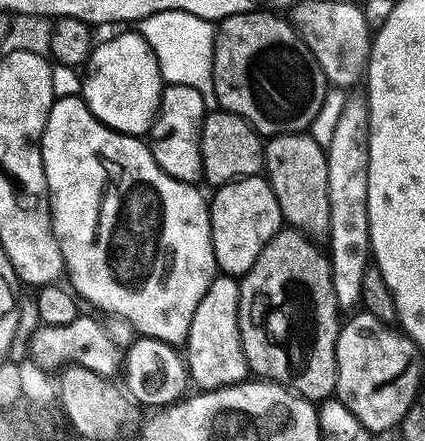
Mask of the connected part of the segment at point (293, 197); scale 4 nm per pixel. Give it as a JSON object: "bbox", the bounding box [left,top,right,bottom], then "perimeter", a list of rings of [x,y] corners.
{"bbox":[265,133,329,241],"perimeter":[[[308,133],[274,135],[265,143],[265,169],[275,201],[279,201],[281,218],[292,230],[301,232],[314,241],[324,240],[329,233],[329,198],[327,197],[327,157],[325,148]]]}

